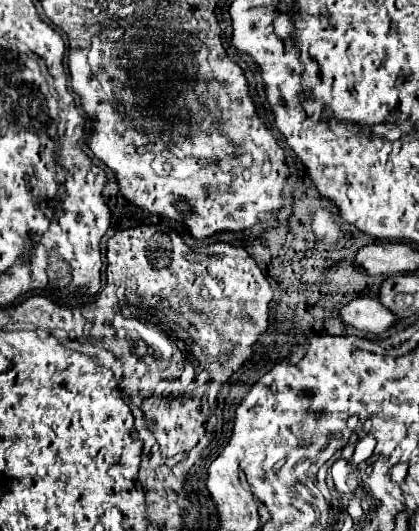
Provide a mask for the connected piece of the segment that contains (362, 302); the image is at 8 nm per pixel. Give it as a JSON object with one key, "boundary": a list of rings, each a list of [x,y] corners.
{"boundary":[[[356,298],[342,308],[342,320],[366,334],[382,334],[396,326],[398,318],[378,298]]]}

